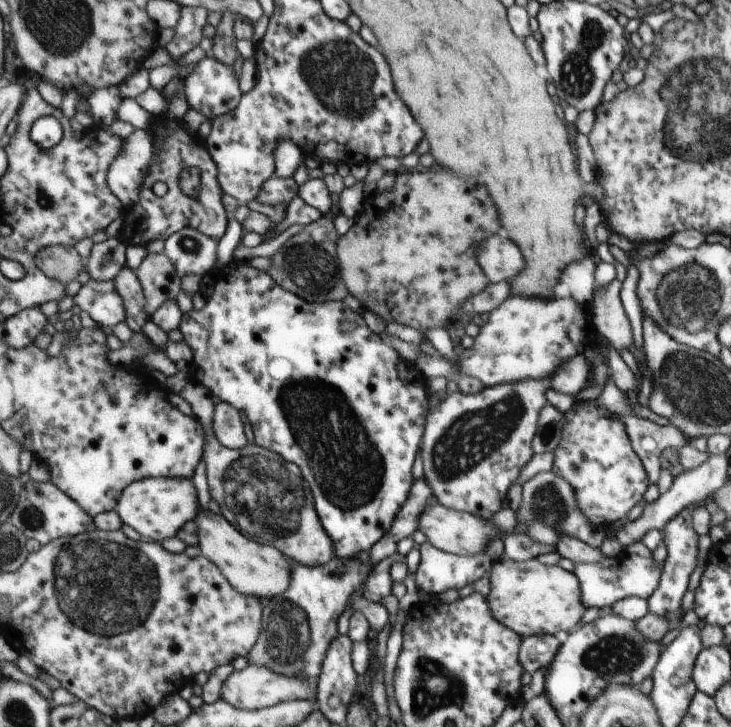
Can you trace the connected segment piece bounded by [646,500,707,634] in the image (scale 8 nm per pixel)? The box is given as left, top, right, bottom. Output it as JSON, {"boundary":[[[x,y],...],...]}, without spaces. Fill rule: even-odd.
{"boundary":[[[707,500],[704,502],[695,502],[685,506],[677,516],[673,516],[669,522],[665,524],[661,532],[663,543],[666,547],[666,556],[661,568],[661,574],[658,581],[658,586],[655,591],[646,599],[647,612],[667,618],[669,622],[669,632],[674,634],[679,630],[679,624],[682,618],[682,602],[684,595],[687,593],[687,582],[689,582],[689,575],[691,574],[695,564],[697,564],[697,538],[695,530],[691,528],[691,512],[697,506],[705,506]]]}

